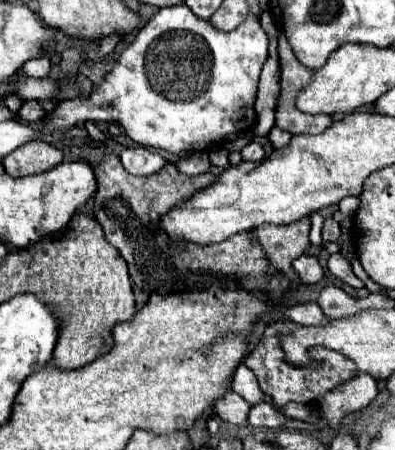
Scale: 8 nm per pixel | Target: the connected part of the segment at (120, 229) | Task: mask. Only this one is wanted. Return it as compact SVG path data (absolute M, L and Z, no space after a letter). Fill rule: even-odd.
M112 152L104 154L94 174L98 180L98 190L94 196L96 220L102 224L106 240L110 240L110 244L116 246L122 258L128 262L132 282L140 278L142 290L146 294L172 296L194 288L202 290L208 278L232 278L232 282L242 290L264 296L272 308L280 308L286 304L292 290L290 280L268 262L262 246L252 238L252 230L234 234L218 244L200 246L186 240L170 240L160 228L160 218L164 214L168 214L176 206L182 206L182 202L190 200L194 192L214 184L218 178L216 174L206 172L198 176L186 176L180 174L174 164L168 164L158 174L132 176L124 170L120 158ZM176 262L180 262L180 266Z

